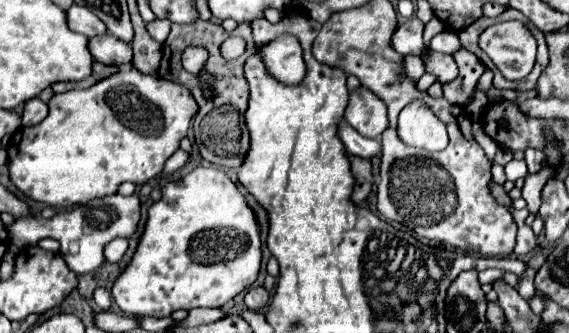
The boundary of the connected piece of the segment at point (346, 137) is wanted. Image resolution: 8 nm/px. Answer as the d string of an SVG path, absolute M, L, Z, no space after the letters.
M340 122L338 124L338 136L344 144L344 148L354 154L354 156L360 156L360 158L372 158L372 156L378 156L380 154L380 144L372 138L364 138L360 136L348 122Z

